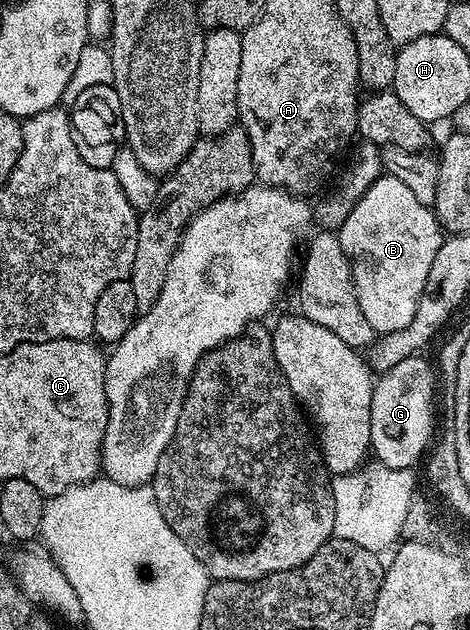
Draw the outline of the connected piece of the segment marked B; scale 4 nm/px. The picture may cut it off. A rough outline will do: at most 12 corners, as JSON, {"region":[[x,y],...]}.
{"region":[[384,173],[338,234],[373,332],[406,329],[442,242]]}

